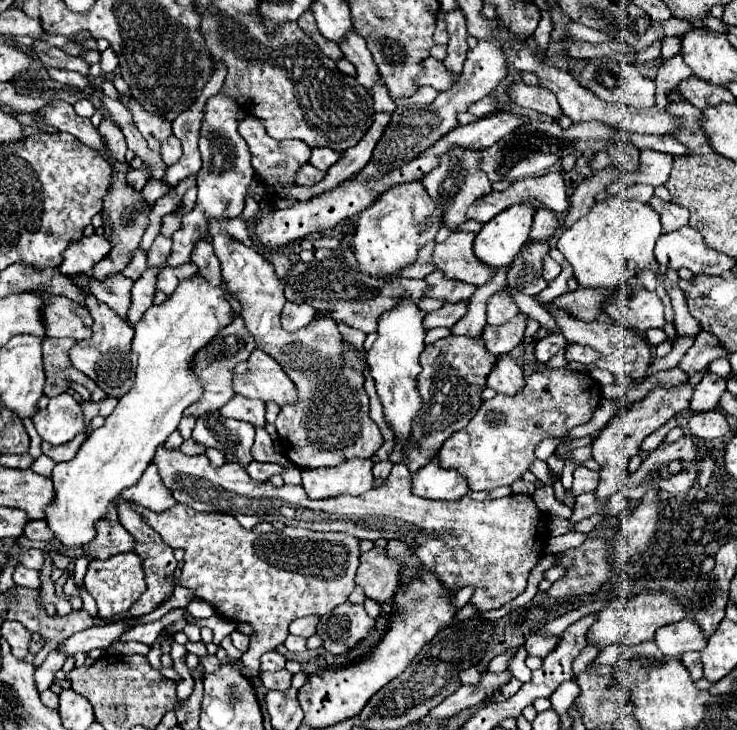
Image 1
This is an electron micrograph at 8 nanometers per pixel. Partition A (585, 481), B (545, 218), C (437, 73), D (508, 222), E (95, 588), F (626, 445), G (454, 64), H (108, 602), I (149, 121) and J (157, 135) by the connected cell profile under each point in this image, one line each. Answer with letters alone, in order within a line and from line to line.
A
B
C
D
E H
F
G
I J

